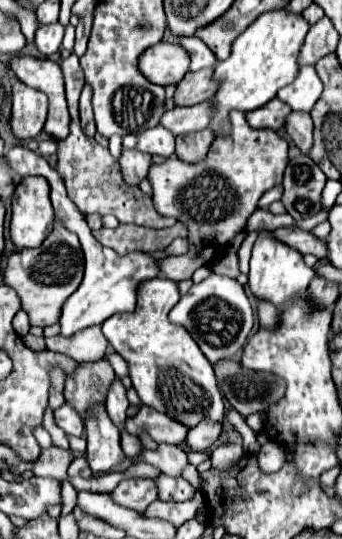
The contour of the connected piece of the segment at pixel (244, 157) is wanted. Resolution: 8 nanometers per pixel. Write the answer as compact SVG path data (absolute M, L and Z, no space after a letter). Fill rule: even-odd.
M230 111L230 133L216 135L208 155L198 163L180 161L176 155L160 165L152 165L148 181L158 213L174 217L188 227L188 253L180 257L158 259L160 273L170 281L190 279L198 267L218 261L226 245L236 233L246 229L250 215L258 207L258 199L282 181L288 165L288 143L270 129L248 127L242 111ZM212 247L214 251L206 251Z

